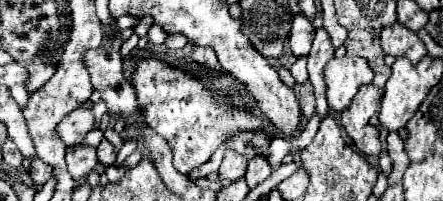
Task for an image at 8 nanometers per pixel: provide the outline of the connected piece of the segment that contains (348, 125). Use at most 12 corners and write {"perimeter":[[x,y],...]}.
{"perimeter":[[363,85],[341,115],[357,149],[381,153],[379,129],[369,119],[383,91]]}

